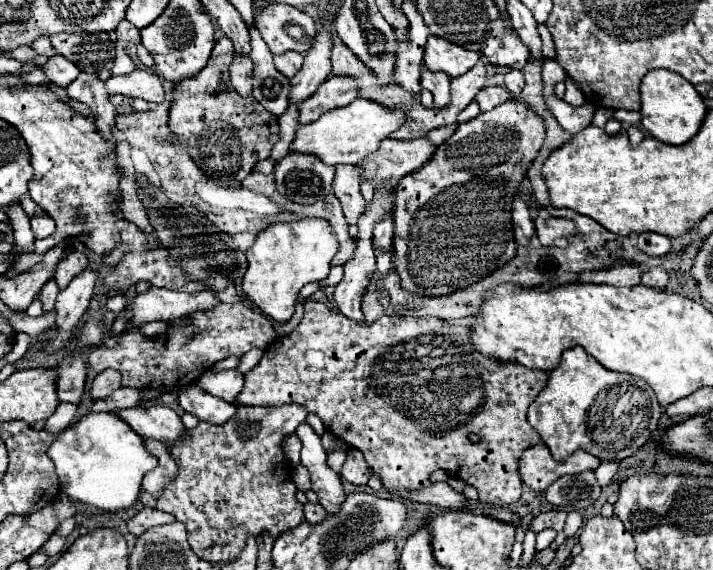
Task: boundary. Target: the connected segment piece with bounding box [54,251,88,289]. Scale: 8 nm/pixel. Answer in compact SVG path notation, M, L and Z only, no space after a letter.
M72 251L72 253L70 253L64 261L60 261L58 267L56 267L56 275L54 275L54 277L56 277L58 287L60 287L60 289L68 287L68 283L72 281L72 277L80 275L80 271L86 269L86 265L88 265L86 255L84 255L82 251Z

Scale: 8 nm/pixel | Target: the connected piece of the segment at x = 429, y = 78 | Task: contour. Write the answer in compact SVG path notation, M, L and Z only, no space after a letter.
M422 71L422 89L428 89L434 95L434 109L448 107L450 101L450 79L444 73Z

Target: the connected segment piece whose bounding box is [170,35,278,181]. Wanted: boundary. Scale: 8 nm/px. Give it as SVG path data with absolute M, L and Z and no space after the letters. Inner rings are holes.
M226 35L220 37L214 45L208 65L196 77L174 87L170 107L172 133L188 143L188 153L198 167L220 181L246 179L260 159L270 157L270 151L278 141L278 117L264 111L256 99L242 99L232 87L228 75L232 55L232 41Z

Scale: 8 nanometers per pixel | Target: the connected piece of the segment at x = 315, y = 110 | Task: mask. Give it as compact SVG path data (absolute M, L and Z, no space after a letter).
M332 77L324 81L316 95L300 103L300 123L312 123L322 113L328 113L338 107L346 107L358 97L358 91L354 89L356 79L352 77Z

